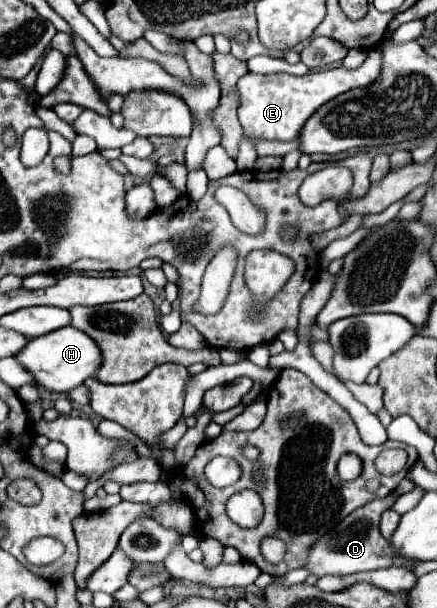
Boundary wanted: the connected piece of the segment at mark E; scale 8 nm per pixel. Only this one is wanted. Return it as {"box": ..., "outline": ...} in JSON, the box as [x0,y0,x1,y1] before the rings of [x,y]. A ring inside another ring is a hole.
{"box":[239,47,381,141],"outline":[[[379,47],[369,51],[369,57],[365,63],[357,69],[325,69],[325,71],[311,71],[303,77],[287,75],[287,73],[271,73],[271,75],[253,75],[247,73],[239,79],[239,121],[243,125],[243,131],[249,139],[261,137],[261,139],[277,139],[277,141],[293,141],[299,135],[299,129],[311,117],[315,109],[319,109],[323,103],[331,101],[333,97],[355,89],[355,87],[367,87],[371,85],[381,71],[381,53]]]}

